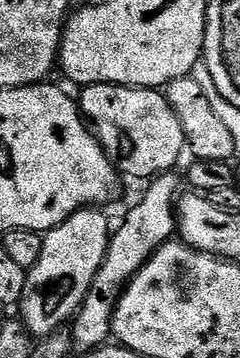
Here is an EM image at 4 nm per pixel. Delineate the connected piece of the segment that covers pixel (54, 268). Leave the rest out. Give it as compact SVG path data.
M97 206L81 208L66 218L60 226L44 233L43 254L33 268L28 269L29 277L25 297L19 305L20 319L34 337L49 336L60 332L72 321L81 308L95 270L103 266L103 258L109 249L111 224Z

